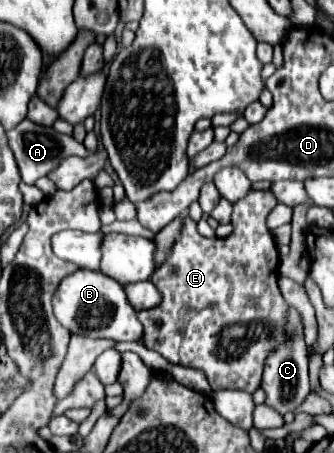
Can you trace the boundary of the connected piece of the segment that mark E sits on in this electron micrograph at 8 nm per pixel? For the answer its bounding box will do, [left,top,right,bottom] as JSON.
[138,189,288,393]

